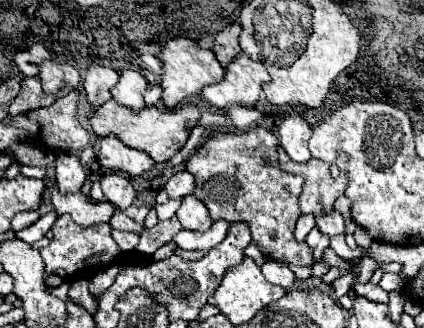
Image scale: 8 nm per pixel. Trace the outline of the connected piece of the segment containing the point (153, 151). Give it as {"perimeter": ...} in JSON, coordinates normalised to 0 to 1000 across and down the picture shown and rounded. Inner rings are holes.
{"perimeter":[[[255,305],[245,323],[231,329],[231,341],[217,348],[212,378],[217,396],[231,415],[255,415],[255,409],[274,409],[297,445],[307,451],[325,451],[340,457],[344,470],[354,470],[368,494],[392,494],[401,488],[410,470],[425,463],[425,451],[439,439],[453,390],[467,378],[476,341],[453,323],[439,317],[434,329],[420,335],[377,335],[377,329],[340,329],[335,341],[311,341],[297,323],[283,323],[274,305]]]}

